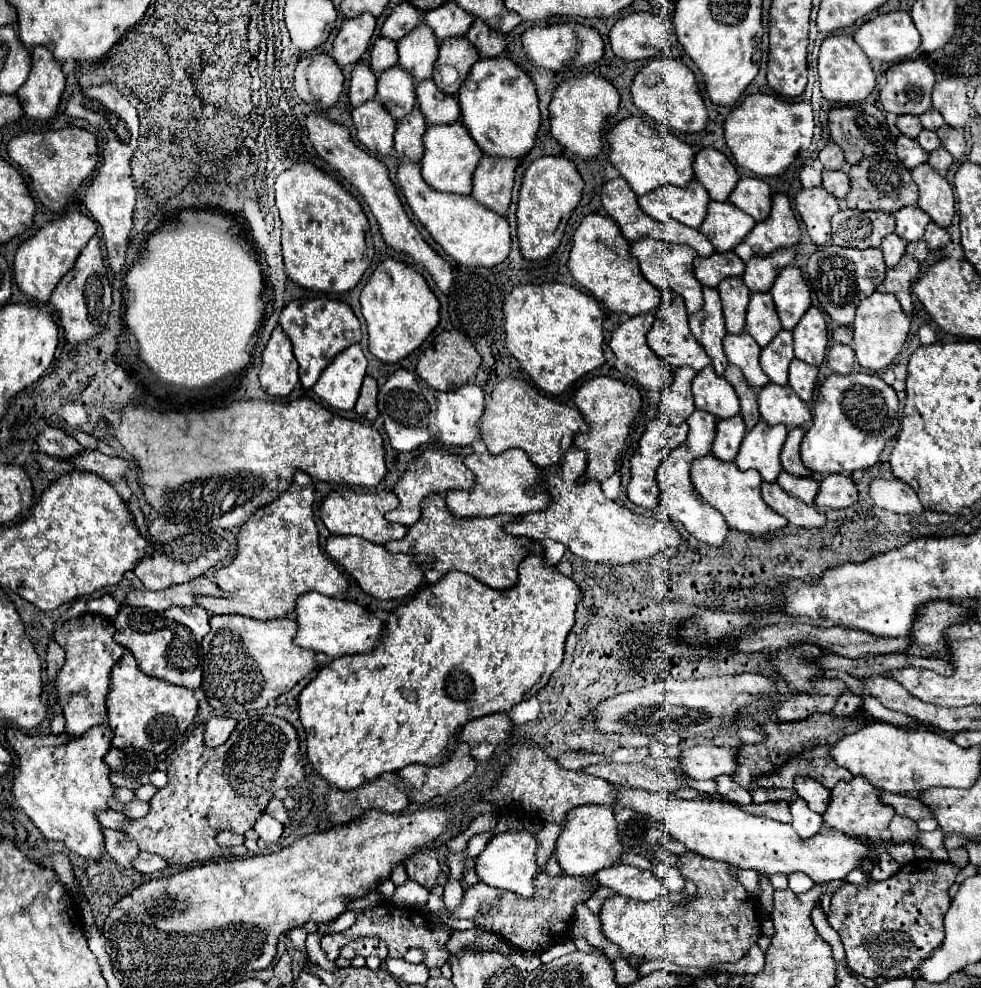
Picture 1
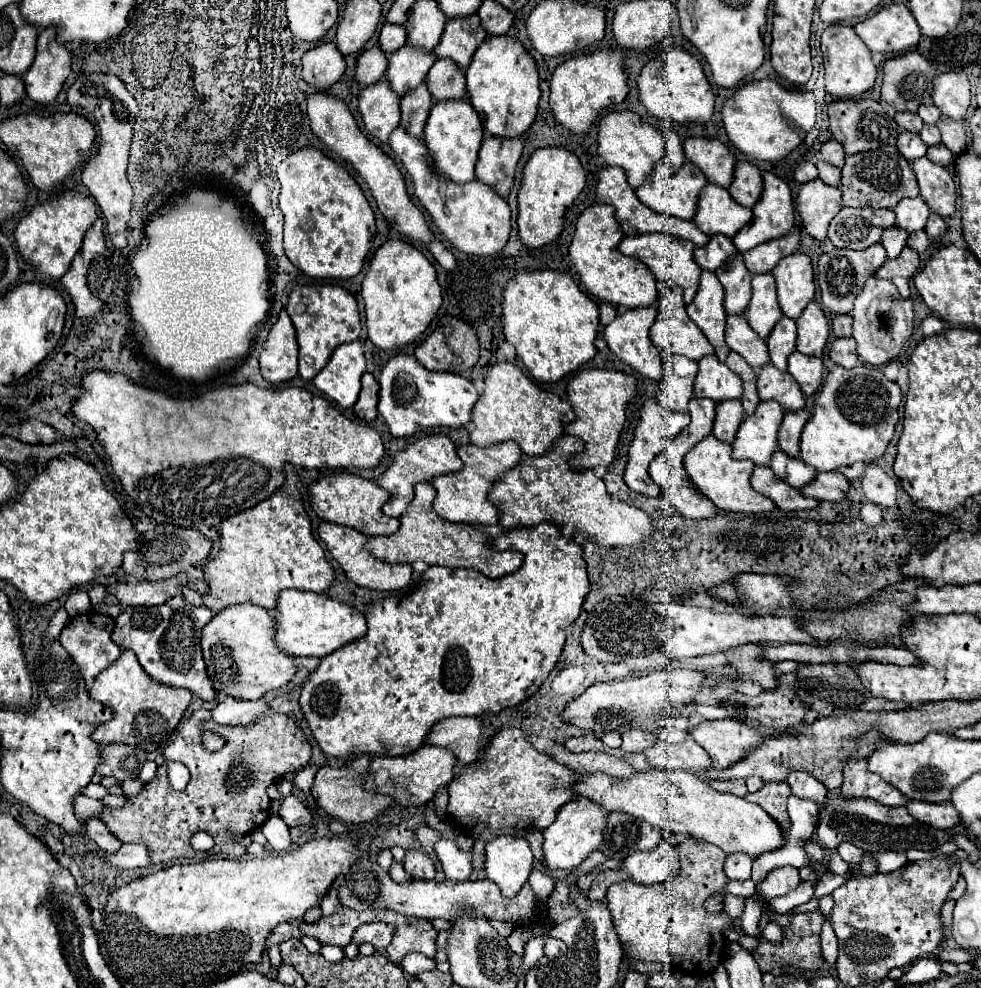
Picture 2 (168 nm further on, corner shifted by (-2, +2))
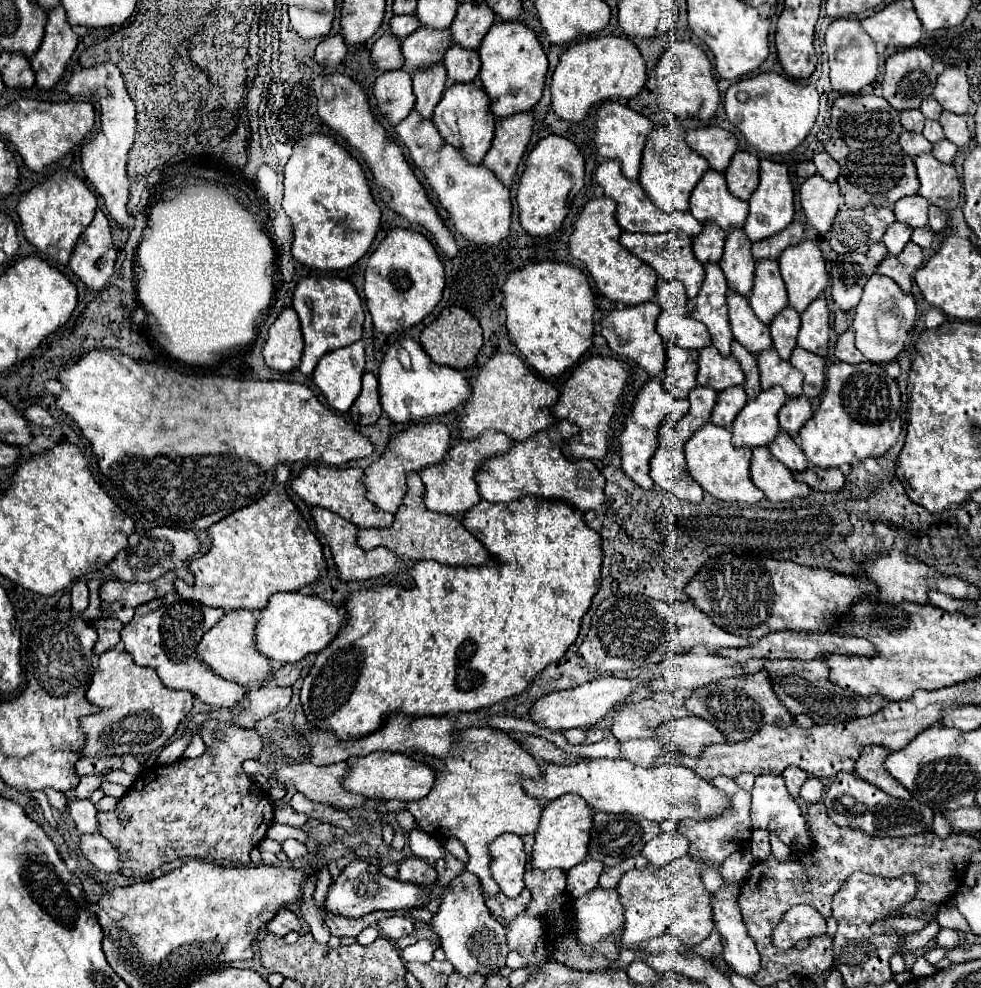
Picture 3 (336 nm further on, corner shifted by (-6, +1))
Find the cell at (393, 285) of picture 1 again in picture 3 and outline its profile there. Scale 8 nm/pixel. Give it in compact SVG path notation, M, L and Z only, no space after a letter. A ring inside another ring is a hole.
M391 229L379 247L371 253L365 269L367 309L377 331L399 333L423 321L439 303L445 287L443 263L431 241L411 229Z

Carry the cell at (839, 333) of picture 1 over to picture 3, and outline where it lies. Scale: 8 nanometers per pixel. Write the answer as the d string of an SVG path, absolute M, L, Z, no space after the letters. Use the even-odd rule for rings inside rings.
M837 311L835 313L835 331L837 333L845 333L849 327L851 327L851 321L853 321L853 311Z

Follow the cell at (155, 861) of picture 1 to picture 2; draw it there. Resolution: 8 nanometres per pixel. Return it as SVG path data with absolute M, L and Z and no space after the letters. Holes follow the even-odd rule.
M123 844L115 854L109 854L109 860L123 870L145 868L151 864L149 850L147 846L141 846L141 844Z

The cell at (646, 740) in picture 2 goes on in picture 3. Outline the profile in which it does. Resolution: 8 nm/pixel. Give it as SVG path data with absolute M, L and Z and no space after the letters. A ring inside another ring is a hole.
M643 699L639 703L625 703L613 711L611 733L617 741L623 739L647 739L653 735L655 727L661 723L661 717L655 709L653 699Z

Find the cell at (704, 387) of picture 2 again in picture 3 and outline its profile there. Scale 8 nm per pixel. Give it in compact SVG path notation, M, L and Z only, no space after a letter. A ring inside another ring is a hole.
M709 345L699 349L699 371L697 385L713 387L715 391L723 391L733 385L743 385L743 371L733 355L721 357L721 353Z

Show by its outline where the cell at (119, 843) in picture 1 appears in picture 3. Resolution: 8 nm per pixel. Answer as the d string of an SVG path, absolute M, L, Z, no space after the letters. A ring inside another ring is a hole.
M67 795L67 811L73 817L77 829L81 833L97 833L97 809L89 799L77 799L73 795Z

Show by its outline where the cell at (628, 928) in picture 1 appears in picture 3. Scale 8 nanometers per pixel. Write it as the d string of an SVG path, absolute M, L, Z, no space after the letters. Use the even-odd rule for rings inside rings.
M689 857L671 861L667 867L653 869L631 869L627 871L619 885L617 893L625 909L625 923L621 943L625 949L635 949L641 941L657 937L663 933L675 935L683 941L685 947L695 947L713 931L711 925L711 895L699 879L699 873L707 869L701 863L695 863Z

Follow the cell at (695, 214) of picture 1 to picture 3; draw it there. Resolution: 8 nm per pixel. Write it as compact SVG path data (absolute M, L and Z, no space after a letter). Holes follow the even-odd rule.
M675 125L653 127L651 137L647 137L647 143L643 149L639 183L643 185L645 193L653 199L653 203L659 209L687 211L689 209L689 195L707 169L709 169L709 163L685 143L685 139L681 137L681 133Z

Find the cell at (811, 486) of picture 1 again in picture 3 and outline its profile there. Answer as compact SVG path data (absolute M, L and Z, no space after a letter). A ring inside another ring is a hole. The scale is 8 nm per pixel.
M781 431L773 443L769 443L769 451L781 463L785 463L793 473L807 469L807 457L795 439L791 439L785 431Z

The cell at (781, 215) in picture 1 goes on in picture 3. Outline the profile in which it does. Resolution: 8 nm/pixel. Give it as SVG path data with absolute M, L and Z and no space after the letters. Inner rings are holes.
M769 159L761 161L761 179L759 179L757 189L749 197L749 207L751 209L749 209L743 229L753 243L783 231L791 223L791 219L793 219L793 185L791 185L791 179L787 173L787 165L775 163Z

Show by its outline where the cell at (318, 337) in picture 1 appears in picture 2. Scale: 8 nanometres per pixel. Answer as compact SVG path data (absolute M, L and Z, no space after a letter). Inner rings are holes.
M299 286L291 292L287 304L289 318L297 330L299 342L299 376L313 380L329 362L333 350L345 342L353 342L361 334L361 316L357 300L341 286Z

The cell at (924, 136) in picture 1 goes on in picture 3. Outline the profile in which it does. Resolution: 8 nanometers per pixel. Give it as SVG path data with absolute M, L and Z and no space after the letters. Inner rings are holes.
M927 119L927 121L925 121L923 135L925 135L931 143L937 143L939 139L943 139L943 127L939 125L939 121L931 121L931 119Z

